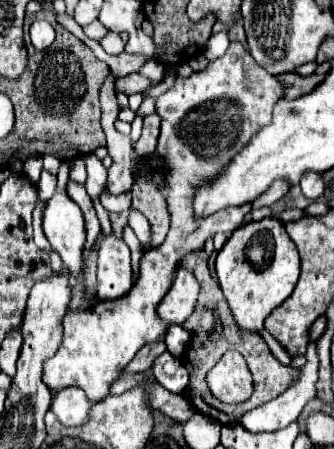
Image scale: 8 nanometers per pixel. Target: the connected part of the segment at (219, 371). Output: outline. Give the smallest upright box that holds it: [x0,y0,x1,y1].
[207,351,253,403]

